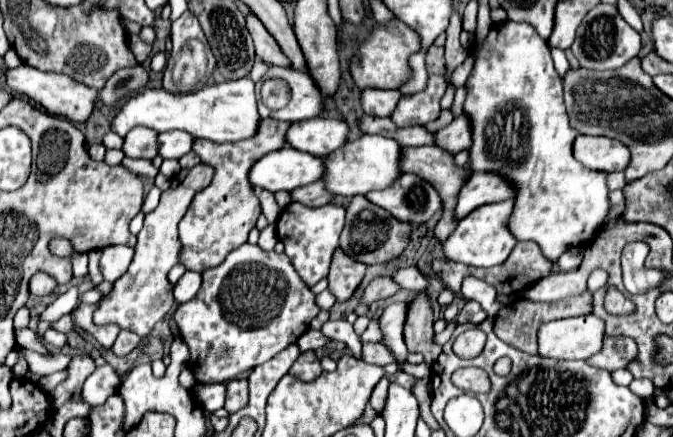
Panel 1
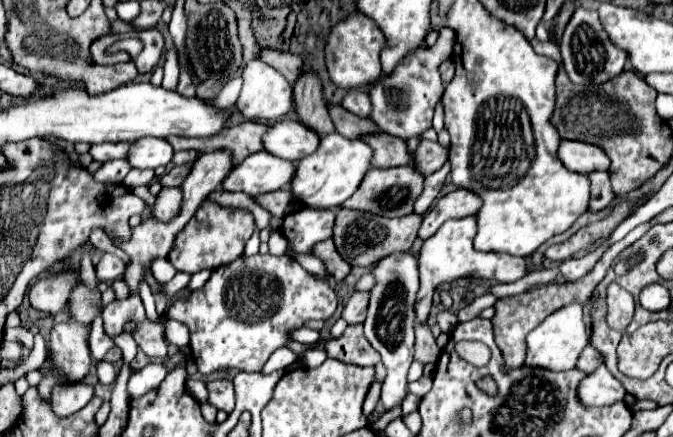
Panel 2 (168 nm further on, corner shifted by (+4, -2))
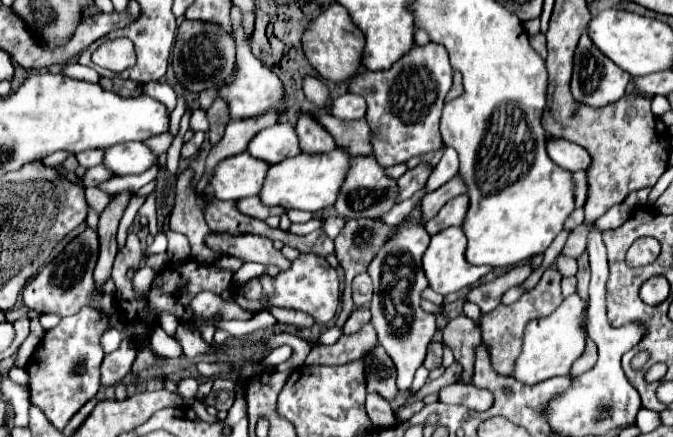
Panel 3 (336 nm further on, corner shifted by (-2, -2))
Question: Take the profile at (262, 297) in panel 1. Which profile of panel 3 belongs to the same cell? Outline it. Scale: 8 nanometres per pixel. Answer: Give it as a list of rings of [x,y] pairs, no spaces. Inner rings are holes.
[[[300,255],[288,271],[282,271],[276,277],[260,275],[258,279],[252,279],[236,297],[236,303],[250,311],[262,311],[264,303],[272,303],[276,307],[288,307],[296,311],[304,311],[314,316],[318,325],[328,323],[338,309],[340,293],[338,293],[338,275],[336,269],[328,265],[324,257],[318,255]]]

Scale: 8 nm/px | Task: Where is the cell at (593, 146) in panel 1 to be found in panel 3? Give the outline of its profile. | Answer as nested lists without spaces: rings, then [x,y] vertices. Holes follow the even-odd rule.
[[[548,137],[546,151],[548,151],[550,159],[554,163],[558,163],[558,167],[562,167],[566,171],[586,169],[590,165],[588,151],[584,147],[580,147],[580,145],[576,145],[576,143],[568,143],[566,139]]]

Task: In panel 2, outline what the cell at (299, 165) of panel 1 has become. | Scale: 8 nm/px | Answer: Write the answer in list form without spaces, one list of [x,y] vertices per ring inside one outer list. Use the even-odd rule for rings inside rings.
[[[260,151],[252,153],[236,169],[232,169],[222,181],[222,187],[226,191],[262,195],[288,187],[288,183],[292,183],[292,171],[296,171],[292,161],[280,159],[268,151]]]

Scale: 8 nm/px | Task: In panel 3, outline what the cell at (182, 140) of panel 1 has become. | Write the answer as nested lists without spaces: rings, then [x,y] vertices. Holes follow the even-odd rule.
[[[122,143],[118,147],[108,147],[104,149],[102,161],[112,175],[144,173],[154,163],[158,163],[158,157],[144,143]]]

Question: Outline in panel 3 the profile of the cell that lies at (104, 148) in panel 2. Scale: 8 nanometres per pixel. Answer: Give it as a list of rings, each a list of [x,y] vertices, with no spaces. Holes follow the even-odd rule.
[[[90,149],[90,151],[80,151],[80,153],[76,153],[76,159],[78,159],[78,163],[82,165],[82,167],[94,167],[94,165],[100,165],[102,163],[102,151],[94,151],[94,149]]]

